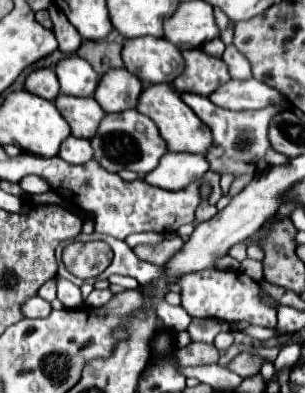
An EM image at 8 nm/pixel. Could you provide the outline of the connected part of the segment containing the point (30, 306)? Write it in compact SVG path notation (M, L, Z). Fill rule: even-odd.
M32 297L22 305L22 311L26 317L48 317L52 311L52 305L40 297Z

